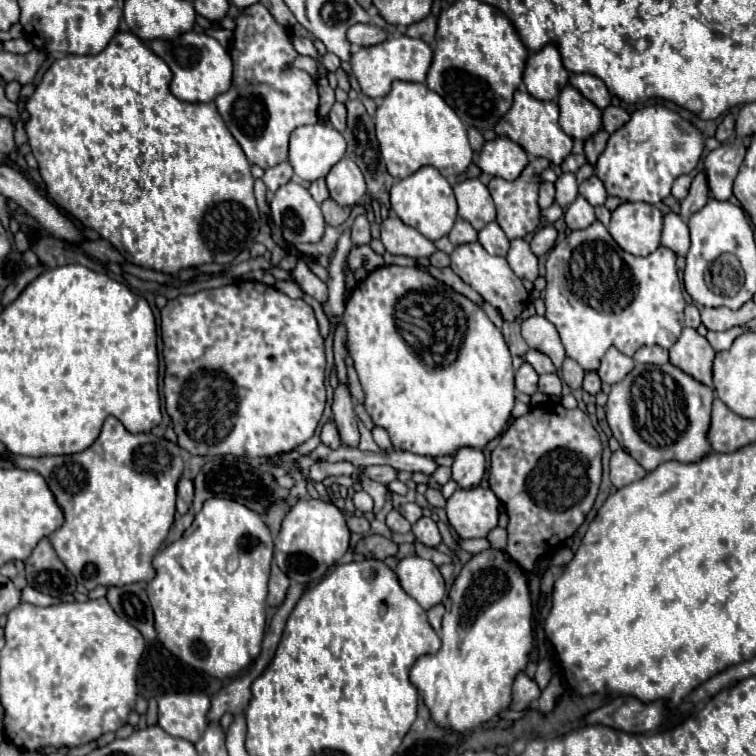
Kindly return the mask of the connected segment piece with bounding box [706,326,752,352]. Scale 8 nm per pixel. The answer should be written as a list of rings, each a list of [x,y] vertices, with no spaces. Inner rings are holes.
[[[734,326],[726,332],[708,332],[706,338],[710,342],[710,346],[716,350],[716,352],[722,352],[722,350],[728,350],[732,346],[732,342],[742,334],[742,332],[752,332],[750,328],[742,328],[742,326]]]

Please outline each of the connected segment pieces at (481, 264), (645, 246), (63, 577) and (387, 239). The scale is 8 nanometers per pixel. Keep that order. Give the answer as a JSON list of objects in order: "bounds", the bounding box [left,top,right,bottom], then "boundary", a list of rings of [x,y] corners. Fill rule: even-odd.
[{"bounds":[450,242,528,322],"boundary":[[[472,242],[472,244],[464,244],[464,246],[454,248],[454,252],[450,254],[450,268],[466,284],[470,284],[488,304],[492,304],[506,322],[514,322],[520,318],[520,312],[528,304],[528,292],[524,290],[522,280],[516,278],[516,274],[510,270],[506,258],[490,256],[478,242]]]},{"bounds":[608,202,662,256],"boundary":[[[624,202],[612,212],[608,232],[624,252],[648,256],[660,246],[662,214],[646,202]]]},{"bounds":[26,538,76,596],"boundary":[[[42,538],[26,560],[26,580],[32,588],[50,596],[72,594],[76,590],[72,572],[60,562],[48,538]]]},{"bounds":[380,214,436,258],"boundary":[[[390,214],[390,218],[382,222],[380,240],[390,254],[398,256],[430,258],[436,252],[434,244],[428,238],[424,238],[416,228],[400,222],[400,218],[394,214]]]}]

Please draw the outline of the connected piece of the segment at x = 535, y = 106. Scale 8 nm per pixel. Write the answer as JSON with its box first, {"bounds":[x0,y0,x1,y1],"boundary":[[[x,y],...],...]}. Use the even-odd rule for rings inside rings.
{"bounds":[496,88,572,166],"boundary":[[[520,88],[514,94],[514,104],[510,112],[498,122],[496,134],[506,136],[516,144],[520,144],[532,158],[546,158],[548,162],[560,166],[572,152],[572,138],[564,134],[558,118],[560,118],[560,110],[556,102],[540,102]]]}

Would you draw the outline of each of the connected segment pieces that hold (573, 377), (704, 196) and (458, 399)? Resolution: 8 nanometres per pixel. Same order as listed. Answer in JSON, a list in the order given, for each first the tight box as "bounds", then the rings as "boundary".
[{"bounds":[560,358,584,390],"boundary":[[[566,358],[564,364],[562,364],[562,370],[560,370],[560,376],[562,376],[562,380],[570,386],[570,390],[578,390],[578,388],[582,388],[584,370],[580,368],[578,362],[572,362],[570,358]]]},{"bounds":[680,172,708,220],"boundary":[[[698,172],[692,180],[688,196],[680,202],[680,218],[688,220],[694,212],[704,208],[708,202],[708,186],[704,182],[704,172]]]},{"bounds":[342,266,514,456],"boundary":[[[380,266],[374,272],[370,272],[362,282],[356,284],[356,288],[352,290],[348,302],[346,302],[346,310],[342,316],[342,322],[346,326],[346,334],[348,334],[348,354],[354,360],[354,368],[358,372],[362,390],[364,390],[364,408],[370,414],[374,426],[384,428],[390,434],[392,446],[394,450],[404,450],[404,452],[414,452],[420,456],[452,456],[454,452],[458,452],[460,448],[484,448],[490,440],[494,440],[496,436],[502,434],[512,406],[514,406],[514,368],[512,368],[512,358],[508,352],[508,346],[502,338],[502,332],[488,320],[488,316],[484,314],[484,310],[480,306],[476,306],[474,302],[470,302],[466,296],[456,294],[452,288],[444,286],[442,282],[436,282],[436,278],[432,278],[426,272],[420,272],[416,268],[402,268],[402,266]]]}]

